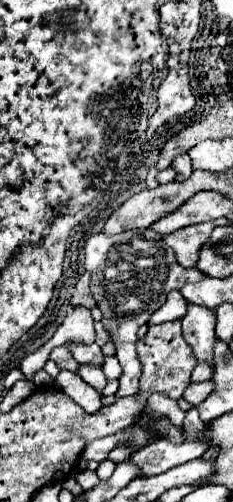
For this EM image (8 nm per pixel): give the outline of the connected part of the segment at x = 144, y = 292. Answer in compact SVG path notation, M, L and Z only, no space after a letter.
M151 228L125 230L113 236L105 232L89 236L85 242L85 268L91 274L91 294L103 312L101 322L117 348L115 356L123 368L117 396L131 396L141 376L141 364L135 352L139 326L147 324L173 288L179 290L185 282L201 280L205 274L197 272L197 268L179 268L171 248Z

